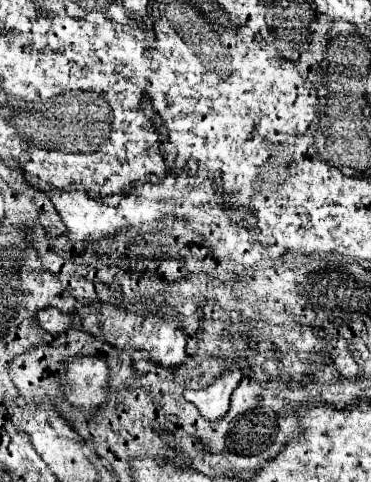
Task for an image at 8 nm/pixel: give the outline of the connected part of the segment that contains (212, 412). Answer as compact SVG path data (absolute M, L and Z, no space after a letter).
M234 367L234 369L238 369L238 373L226 371L220 377L216 377L208 387L204 387L200 391L192 391L192 389L184 391L184 397L198 407L200 415L206 421L218 421L228 413L230 395L238 387L238 383L242 381L240 367Z

